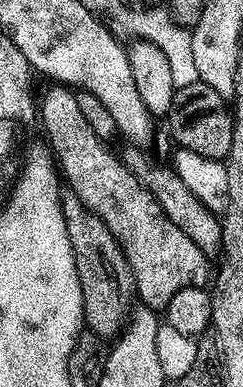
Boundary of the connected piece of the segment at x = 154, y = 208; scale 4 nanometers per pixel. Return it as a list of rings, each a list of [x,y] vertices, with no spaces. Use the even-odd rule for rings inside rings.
[[[66,86],[53,87],[48,89],[46,97],[40,100],[40,120],[42,116],[42,128],[46,131],[48,140],[46,142],[56,157],[65,187],[67,184],[70,187],[67,189],[76,198],[80,198],[80,202],[84,202],[84,206],[88,206],[88,210],[92,210],[92,214],[96,214],[96,218],[100,218],[104,226],[108,226],[108,230],[112,230],[112,238],[116,238],[132,270],[137,299],[147,308],[164,310],[179,290],[205,285],[208,257],[202,253],[200,246],[196,246],[196,242],[192,242],[192,238],[188,238],[188,234],[184,234],[184,230],[180,230],[180,226],[176,226],[176,222],[172,222],[172,218],[164,214],[160,202],[152,198],[149,190],[127,170],[125,163],[119,157],[117,160],[106,149],[104,141],[92,131],[92,126],[88,126],[84,114],[80,114],[75,93]]]

